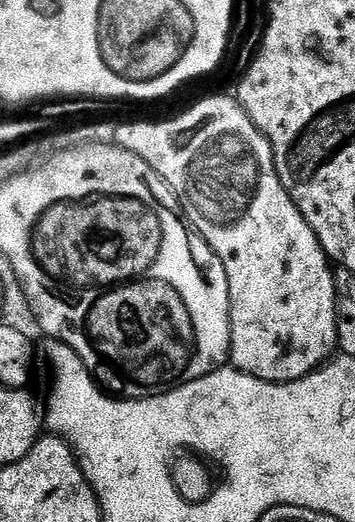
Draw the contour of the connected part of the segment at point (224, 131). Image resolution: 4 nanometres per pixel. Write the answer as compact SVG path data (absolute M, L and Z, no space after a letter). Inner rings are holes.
M235 96L208 97L205 101L198 102L193 109L188 109L185 113L170 118L169 121L160 121L157 125L151 125L148 121L136 121L133 125L120 123L118 124L116 144L134 155L146 159L146 163L150 163L150 167L154 167L156 174L168 184L170 191L176 196L185 222L206 239L208 246L218 255L222 267L226 267L228 298L230 299L230 323L232 324L231 368L263 381L297 381L320 368L337 352L338 281L337 278L332 278L333 266L324 254L323 247L318 243L314 231L306 223L306 219L298 211L298 207L290 199L288 192L282 187L282 183L278 179L276 164L272 158L271 143L254 127L254 123L248 118L246 111L240 106L239 100Z

